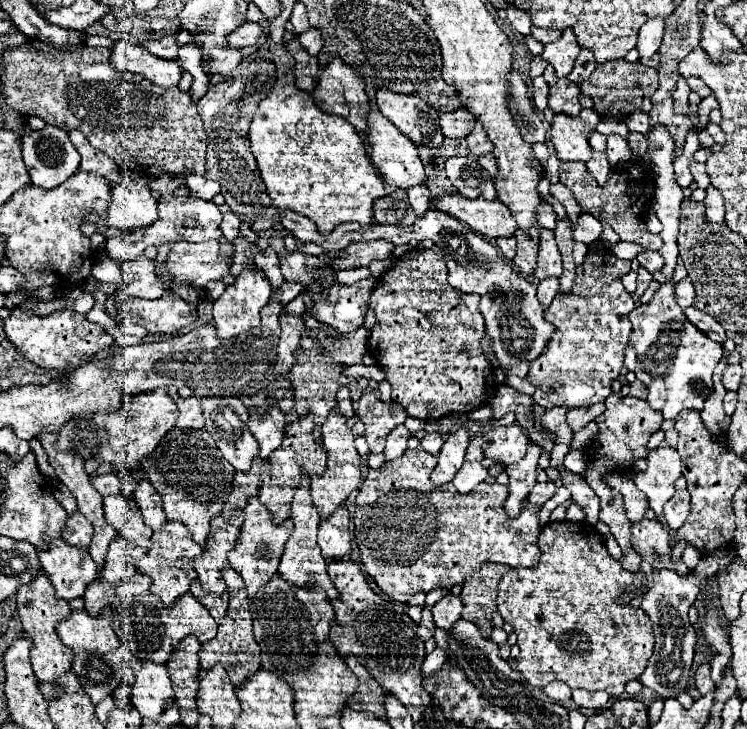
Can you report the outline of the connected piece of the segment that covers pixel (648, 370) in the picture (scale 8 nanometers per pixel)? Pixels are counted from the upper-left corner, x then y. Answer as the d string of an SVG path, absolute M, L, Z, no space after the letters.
M663 283L647 305L637 305L629 313L633 325L629 343L637 351L637 379L649 391L649 405L663 413L665 419L675 419L683 409L701 411L707 397L713 393L713 369L723 355L723 347L691 325L683 309L675 301L673 285Z

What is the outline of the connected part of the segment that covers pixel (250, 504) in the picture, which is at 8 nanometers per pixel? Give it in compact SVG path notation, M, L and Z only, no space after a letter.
M257 495L247 499L243 513L245 513L245 521L241 525L235 547L227 553L227 559L229 559L231 567L243 577L243 581L247 585L247 593L255 595L275 573L278 573L283 547L293 531L293 521L287 519L287 521L275 523L273 515L269 515L269 509L265 509L265 505L261 505Z

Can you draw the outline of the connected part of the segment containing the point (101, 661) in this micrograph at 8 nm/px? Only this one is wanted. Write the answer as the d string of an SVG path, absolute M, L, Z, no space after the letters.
M85 609L81 611L73 611L67 619L57 623L57 635L59 639L73 651L73 671L77 673L77 677L81 679L83 689L87 691L87 695L91 697L91 701L97 705L103 697L113 695L115 689L123 683L123 667L127 667L125 661L121 661L119 657L119 645L117 643L117 635L111 627L111 620L105 616L91 617L87 615Z

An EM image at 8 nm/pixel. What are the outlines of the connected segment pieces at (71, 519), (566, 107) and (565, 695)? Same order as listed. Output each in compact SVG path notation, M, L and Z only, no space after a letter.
M75 511L67 517L67 527L65 531L61 533L61 537L69 543L69 545L75 545L75 547L89 547L91 543L91 537L93 537L93 525L89 523L89 519Z
M549 65L543 73L545 81L549 83L549 107L553 113L565 113L571 117L577 117L581 111L579 105L579 85L569 81L567 77L557 77L553 67Z
M551 681L547 687L545 687L545 693L553 699L553 701L567 701L571 697L571 689L561 683L561 681Z

